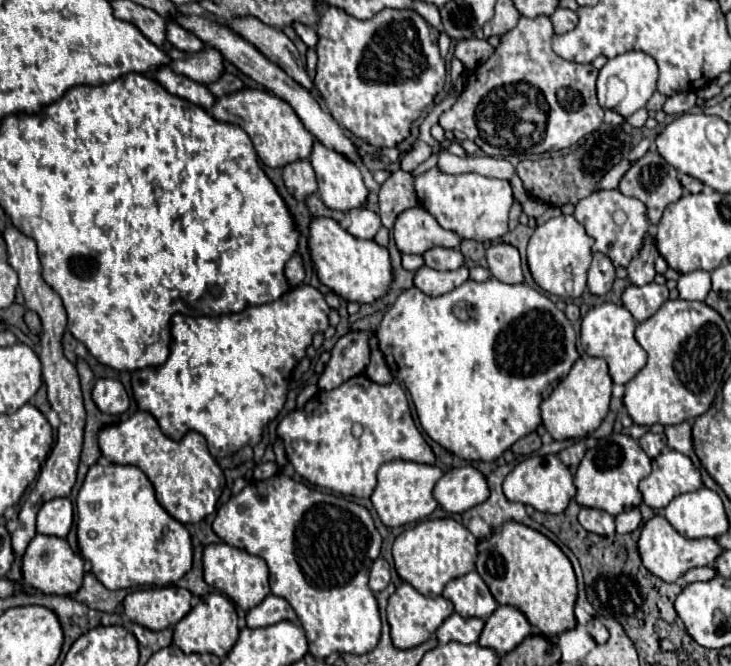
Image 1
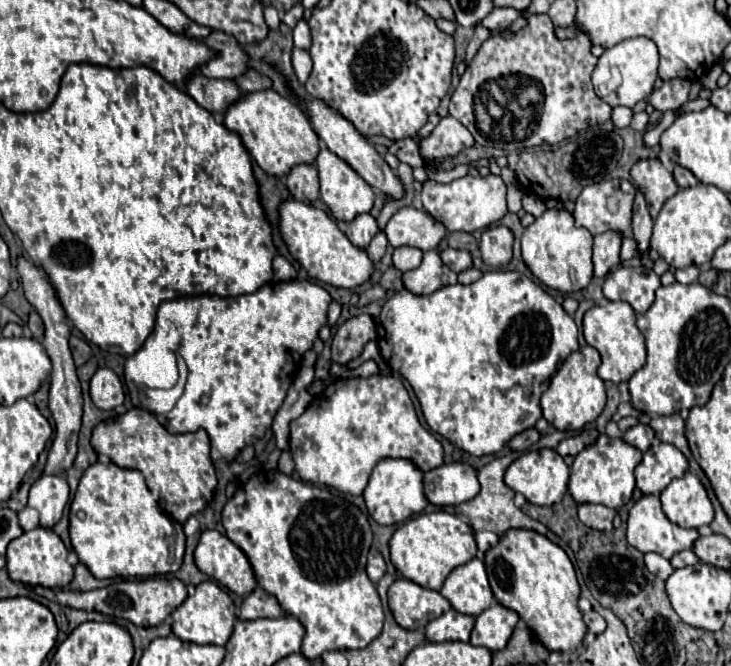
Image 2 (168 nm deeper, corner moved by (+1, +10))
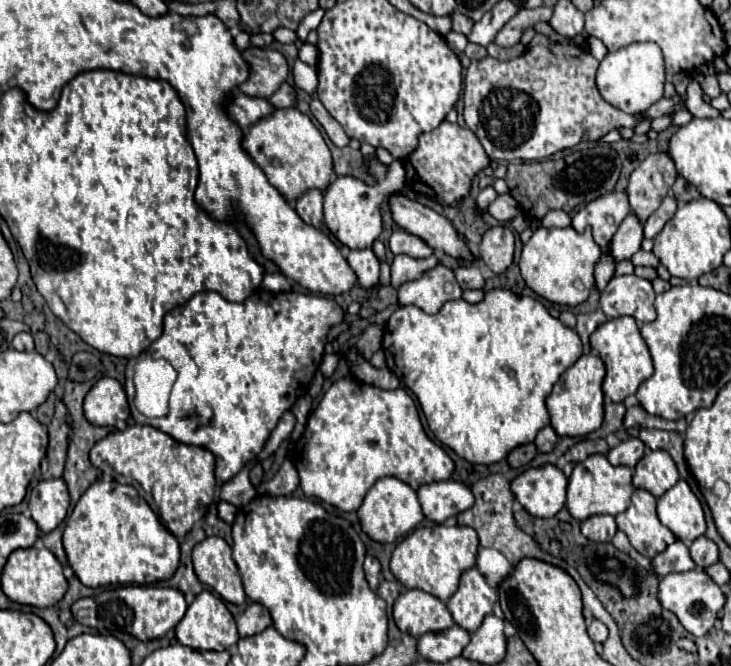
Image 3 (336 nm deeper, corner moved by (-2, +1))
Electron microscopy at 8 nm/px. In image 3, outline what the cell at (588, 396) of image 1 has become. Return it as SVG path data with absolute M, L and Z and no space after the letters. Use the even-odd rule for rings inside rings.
M595 354L581 356L571 368L567 368L559 382L553 386L553 392L549 394L547 410L551 416L551 426L559 436L587 436L589 432L595 432L603 422L603 384L605 378L605 364Z

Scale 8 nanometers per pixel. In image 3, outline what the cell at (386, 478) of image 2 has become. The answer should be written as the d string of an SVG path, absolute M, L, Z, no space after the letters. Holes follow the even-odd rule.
M385 476L373 484L373 488L363 498L363 504L357 510L357 514L363 530L377 542L395 542L397 538L411 532L411 528L415 528L425 518L415 490L403 480L393 476Z

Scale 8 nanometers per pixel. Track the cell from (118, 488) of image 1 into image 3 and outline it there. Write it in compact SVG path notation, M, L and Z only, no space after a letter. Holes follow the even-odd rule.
M95 480L67 518L63 546L75 576L91 588L155 584L169 580L179 566L179 542L161 524L133 486Z

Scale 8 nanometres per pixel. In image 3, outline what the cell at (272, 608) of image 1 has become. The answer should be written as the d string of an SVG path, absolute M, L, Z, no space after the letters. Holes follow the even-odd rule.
M251 602L247 606L247 610L239 616L237 630L239 630L239 636L245 638L245 636L253 636L253 634L263 632L271 624L273 624L273 620L271 620L269 610L259 602Z

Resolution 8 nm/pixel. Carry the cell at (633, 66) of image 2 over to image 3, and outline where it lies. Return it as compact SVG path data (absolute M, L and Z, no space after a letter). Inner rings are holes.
M653 42L629 44L617 52L609 52L601 60L597 70L597 88L601 96L611 106L629 114L641 114L649 106L653 106L663 96L663 84L665 84L663 54L659 46L655 46Z

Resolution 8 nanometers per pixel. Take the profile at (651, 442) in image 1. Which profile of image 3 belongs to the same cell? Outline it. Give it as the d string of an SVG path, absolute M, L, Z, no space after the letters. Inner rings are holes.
M629 438L625 442L621 442L617 448L613 448L607 454L607 460L613 466L635 466L645 454L645 444L639 438Z

